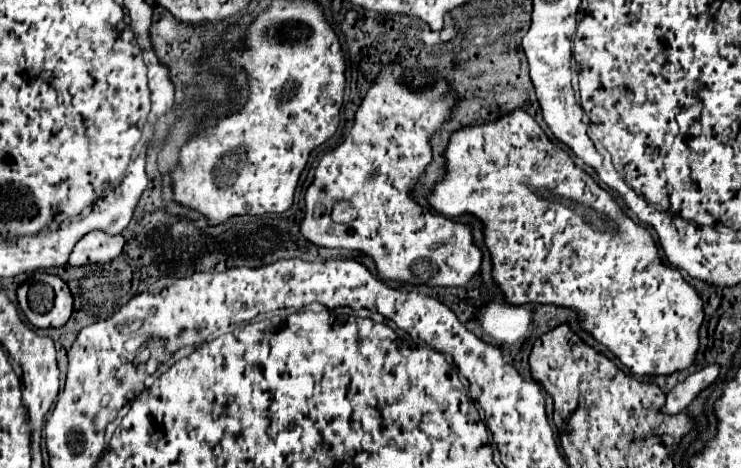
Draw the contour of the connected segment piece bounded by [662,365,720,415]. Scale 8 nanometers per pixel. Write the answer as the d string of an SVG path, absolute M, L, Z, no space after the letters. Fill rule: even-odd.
M708 365L708 367L704 367L704 369L700 369L700 371L692 373L692 375L688 375L684 381L680 381L666 395L666 403L664 403L662 411L668 413L668 415L682 413L702 389L706 389L708 385L712 385L716 381L718 371L720 371L718 365Z

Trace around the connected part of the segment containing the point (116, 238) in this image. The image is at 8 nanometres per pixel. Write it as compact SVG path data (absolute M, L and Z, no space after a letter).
M92 231L84 235L80 243L76 243L68 259L68 265L80 267L86 263L108 263L122 253L124 243L126 241L122 235L108 235L104 231Z

